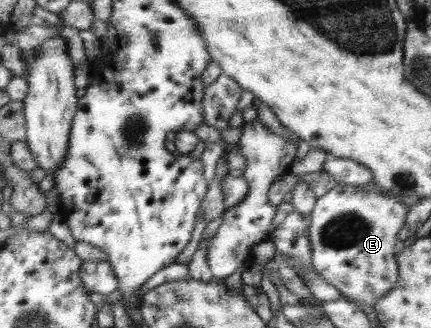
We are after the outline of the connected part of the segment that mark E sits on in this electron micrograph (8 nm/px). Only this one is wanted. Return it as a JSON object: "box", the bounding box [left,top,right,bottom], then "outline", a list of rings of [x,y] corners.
{"box":[308,182,410,307],"outline":[[[375,182],[363,189],[338,184],[317,197],[308,224],[315,273],[336,287],[346,301],[373,307],[382,295],[395,288],[399,277],[396,248],[410,205],[384,195]]]}

